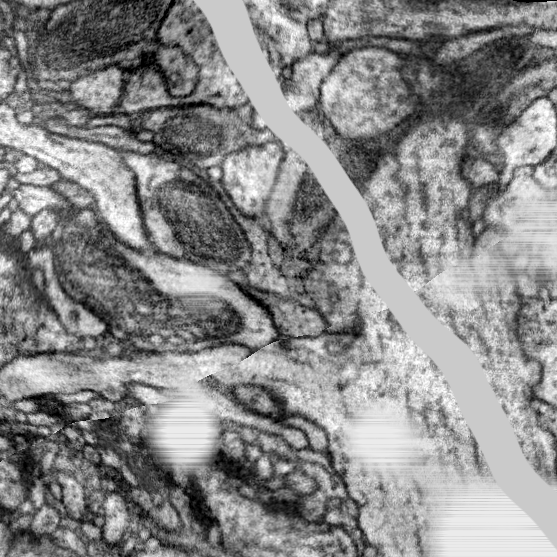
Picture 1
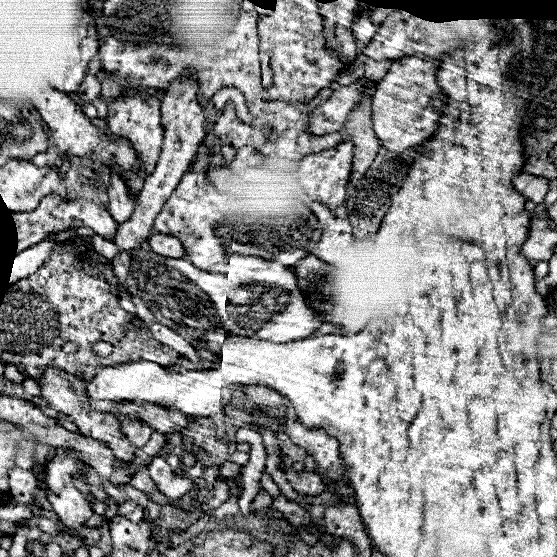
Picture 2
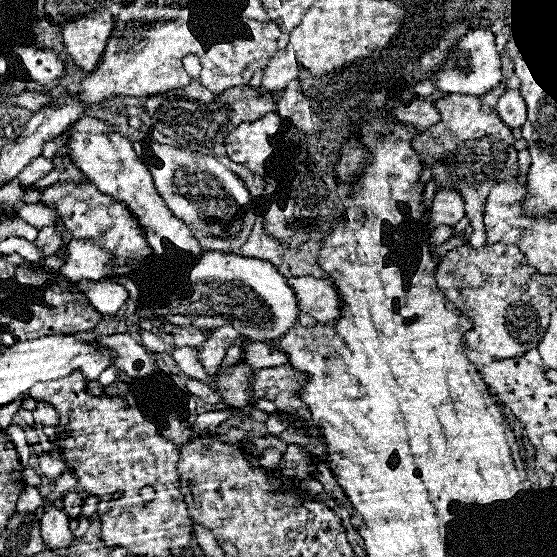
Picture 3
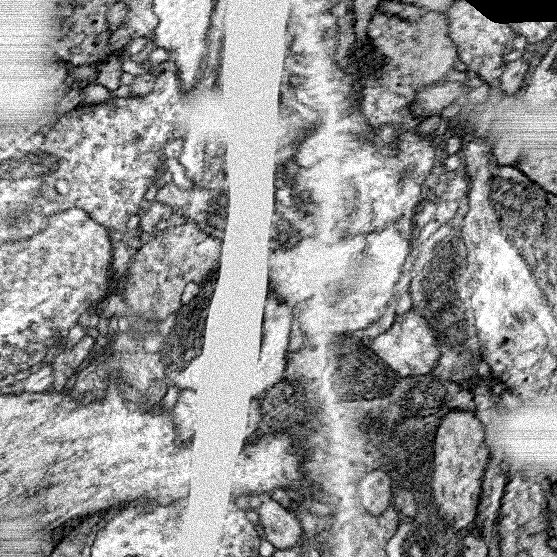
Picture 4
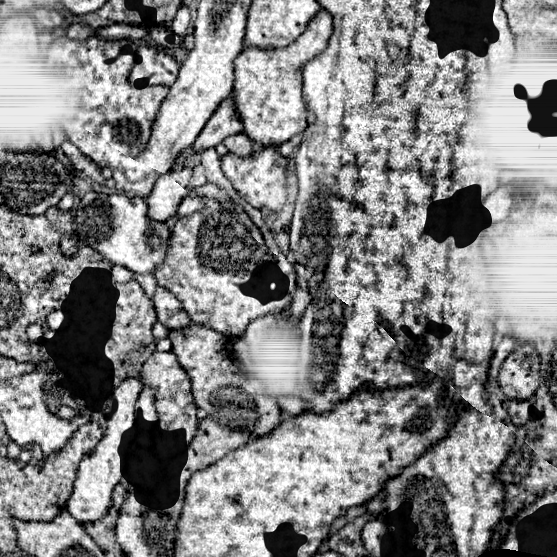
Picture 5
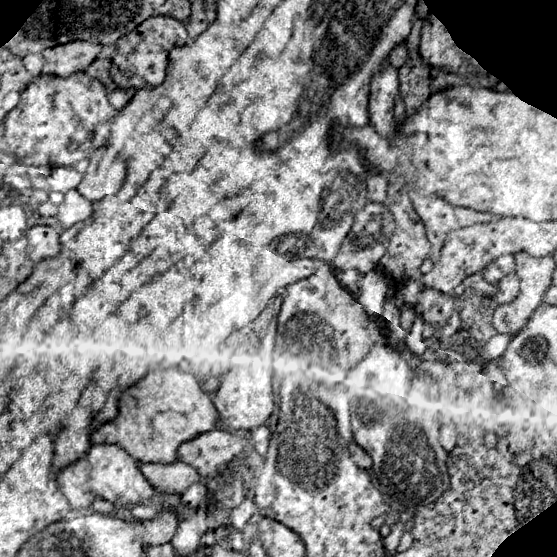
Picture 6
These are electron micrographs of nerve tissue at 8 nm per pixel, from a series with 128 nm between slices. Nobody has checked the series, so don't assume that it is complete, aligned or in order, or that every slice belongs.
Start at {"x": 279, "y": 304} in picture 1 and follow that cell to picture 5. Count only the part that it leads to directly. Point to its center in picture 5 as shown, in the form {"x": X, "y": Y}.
{"x": 227, "y": 267}

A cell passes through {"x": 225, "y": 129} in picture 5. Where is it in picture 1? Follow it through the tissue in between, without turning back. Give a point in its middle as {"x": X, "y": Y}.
{"x": 304, "y": 90}

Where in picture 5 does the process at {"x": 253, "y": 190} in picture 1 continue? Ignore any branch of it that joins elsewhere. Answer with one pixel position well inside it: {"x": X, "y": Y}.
{"x": 261, "y": 180}

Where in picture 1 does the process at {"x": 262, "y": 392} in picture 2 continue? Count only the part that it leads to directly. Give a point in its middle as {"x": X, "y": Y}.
{"x": 254, "y": 397}

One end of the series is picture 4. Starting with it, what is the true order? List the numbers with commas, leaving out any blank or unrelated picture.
4, 3, 1, 2, 6, 5

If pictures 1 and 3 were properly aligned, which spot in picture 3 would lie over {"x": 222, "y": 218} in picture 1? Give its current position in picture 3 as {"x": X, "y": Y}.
{"x": 225, "y": 196}

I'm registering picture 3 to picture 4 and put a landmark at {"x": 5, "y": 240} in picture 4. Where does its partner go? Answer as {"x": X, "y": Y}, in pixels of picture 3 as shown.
{"x": 208, "y": 546}

